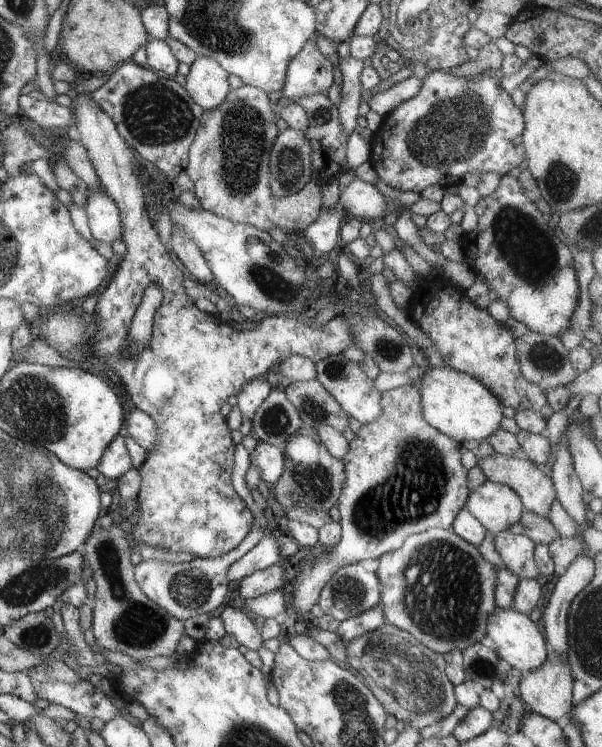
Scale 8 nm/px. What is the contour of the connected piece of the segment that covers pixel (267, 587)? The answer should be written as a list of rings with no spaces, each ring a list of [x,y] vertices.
[[[279,565],[255,571],[240,582],[238,592],[244,599],[256,599],[274,590],[284,590],[288,580],[287,574],[288,571],[282,570]]]

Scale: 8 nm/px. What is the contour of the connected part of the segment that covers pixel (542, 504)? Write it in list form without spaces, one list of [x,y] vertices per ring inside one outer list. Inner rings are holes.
[[[499,453],[490,454],[487,458],[478,459],[478,468],[482,470],[482,474],[486,480],[494,483],[504,484],[512,488],[519,494],[525,511],[534,512],[538,516],[546,518],[551,511],[552,503],[556,499],[556,488],[550,476],[546,476],[538,465],[533,464],[530,460],[518,458],[514,456],[505,456]]]

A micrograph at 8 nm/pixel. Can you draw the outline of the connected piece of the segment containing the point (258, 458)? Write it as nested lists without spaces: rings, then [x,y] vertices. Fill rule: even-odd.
[[[259,443],[250,453],[251,466],[260,470],[260,477],[272,487],[284,473],[284,448]]]

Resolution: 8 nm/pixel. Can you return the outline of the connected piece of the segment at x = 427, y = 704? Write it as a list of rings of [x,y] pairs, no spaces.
[[[385,624],[362,634],[347,646],[348,668],[358,670],[387,715],[420,731],[450,716],[456,708],[455,686],[446,677],[444,655],[432,652],[408,632]]]

